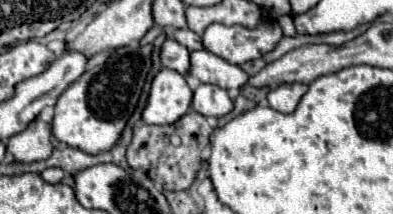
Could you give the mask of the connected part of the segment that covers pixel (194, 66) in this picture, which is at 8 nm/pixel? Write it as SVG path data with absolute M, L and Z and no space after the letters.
M207 50L189 52L189 74L225 90L239 90L249 78L239 66L229 64Z

